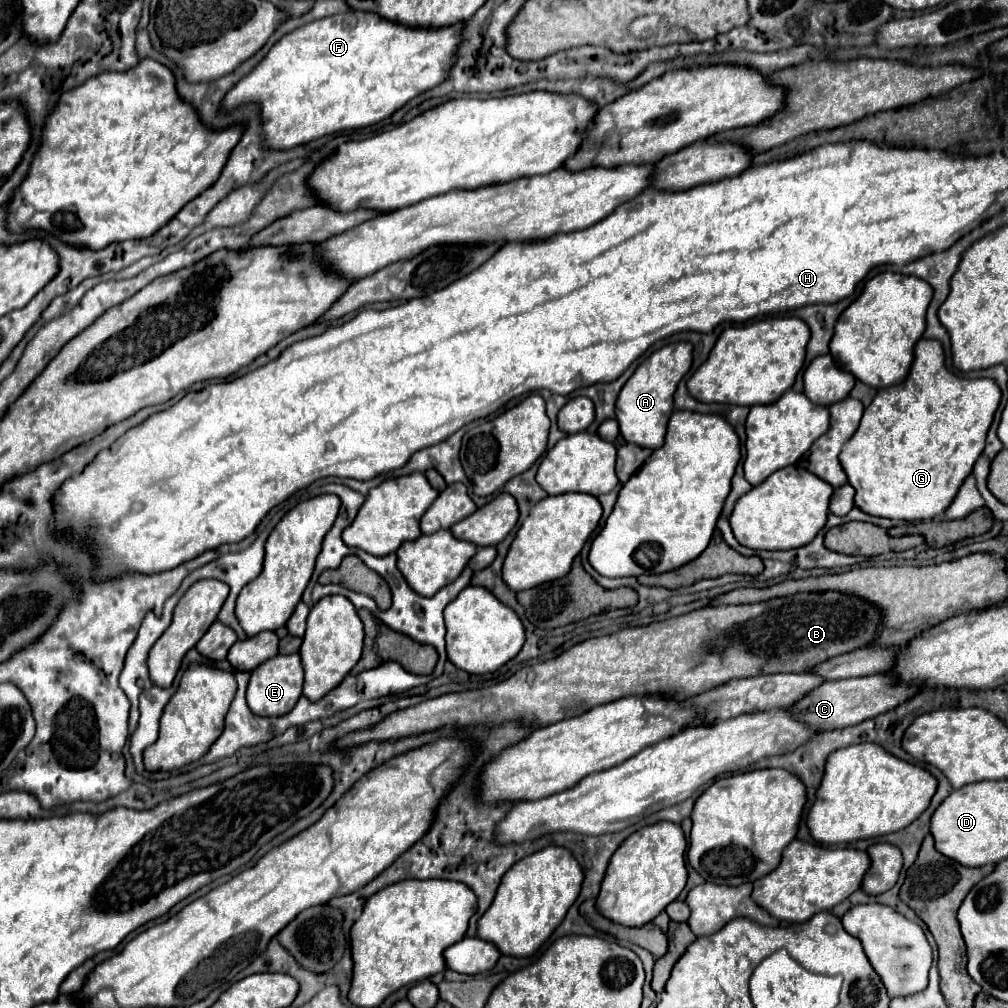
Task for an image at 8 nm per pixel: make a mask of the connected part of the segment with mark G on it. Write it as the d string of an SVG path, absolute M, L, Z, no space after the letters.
M921 338L915 346L913 362L915 366L911 366L903 382L877 392L873 402L865 408L857 432L839 454L847 480L855 488L855 506L871 516L905 522L929 520L941 516L949 508L959 486L971 474L975 460L985 448L987 430L1001 400L1001 390L995 380L967 380L949 372L943 364L939 340Z

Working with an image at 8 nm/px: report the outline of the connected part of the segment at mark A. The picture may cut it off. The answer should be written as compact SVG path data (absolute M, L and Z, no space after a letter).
M689 342L663 346L661 350L653 352L647 358L647 362L643 362L633 372L633 376L625 382L615 404L615 418L619 422L619 430L625 442L633 442L637 446L651 448L651 450L663 444L667 422L673 412L673 394L681 378L691 368L691 352L693 352L693 346Z

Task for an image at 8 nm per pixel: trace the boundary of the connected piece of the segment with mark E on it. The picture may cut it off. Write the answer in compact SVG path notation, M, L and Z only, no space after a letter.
M277 654L251 672L247 688L247 704L257 716L283 716L293 710L303 688L303 666L299 654Z

